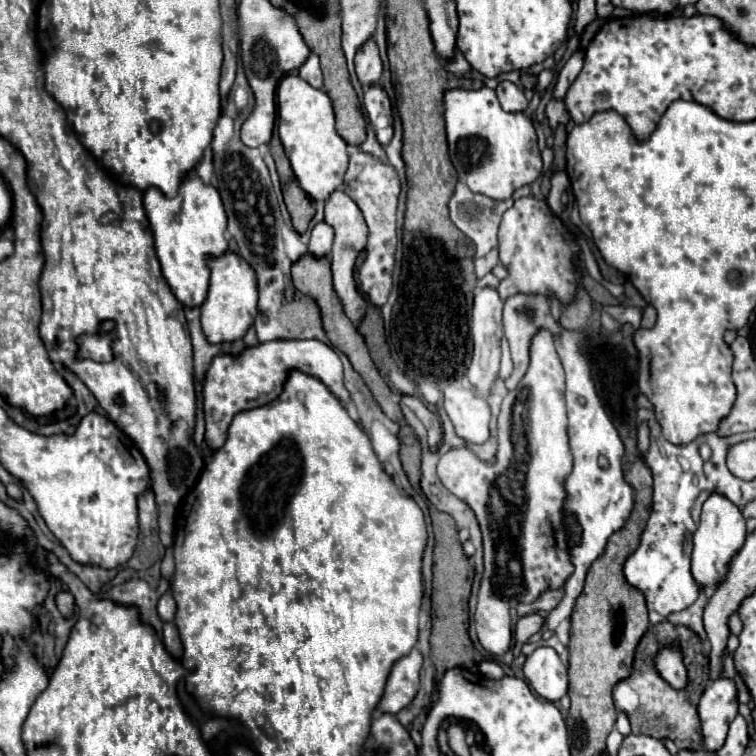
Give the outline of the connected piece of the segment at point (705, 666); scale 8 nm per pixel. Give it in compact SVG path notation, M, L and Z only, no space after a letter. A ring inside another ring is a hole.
M659 622L647 628L643 634L633 660L633 670L629 678L625 680L637 694L639 694L639 708L629 716L633 734L645 734L653 738L669 738L675 742L677 748L701 748L703 746L703 734L701 724L697 716L697 700L703 692L703 688L709 682L709 658L703 652L701 640L685 626L675 626L671 622ZM679 640L685 656L685 664L689 670L689 686L685 690L673 690L655 670L653 658L659 648Z

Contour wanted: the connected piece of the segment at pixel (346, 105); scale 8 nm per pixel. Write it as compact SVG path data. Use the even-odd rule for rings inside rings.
M297 10L297 16L295 16L297 24L299 24L299 32L305 40L305 44L309 46L311 52L315 52L321 60L321 70L323 70L323 76L325 76L325 92L327 96L331 98L333 102L333 110L335 110L335 130L337 134L351 146L359 146L363 140L365 140L365 128L367 128L367 122L363 118L363 112L359 108L359 100L357 100L357 94L351 86L351 80L349 80L349 72L347 72L347 64L345 64L345 56L341 52L341 16L337 12L327 12L323 16L323 20L317 20L313 18L311 14L307 14L305 10Z

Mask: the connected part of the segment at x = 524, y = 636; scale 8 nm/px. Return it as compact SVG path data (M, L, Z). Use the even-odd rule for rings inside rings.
M529 614L529 616L519 618L517 630L515 630L515 648L513 648L515 658L521 654L519 646L523 646L529 640L529 636L533 636L535 632L539 632L541 626L543 626L543 618L539 614Z

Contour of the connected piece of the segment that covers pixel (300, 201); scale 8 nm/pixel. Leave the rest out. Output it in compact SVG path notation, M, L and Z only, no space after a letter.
M277 132L273 134L273 140L271 140L271 154L275 158L275 164L277 164L277 172L279 172L279 178L281 178L281 190L283 190L283 200L285 200L285 206L291 214L291 222L293 222L293 228L295 232L299 234L305 234L309 222L313 220L315 216L315 204L313 200L303 192L303 188L299 186L297 178L293 176L293 170L291 170L291 164L281 148L281 142L279 142L279 136Z

